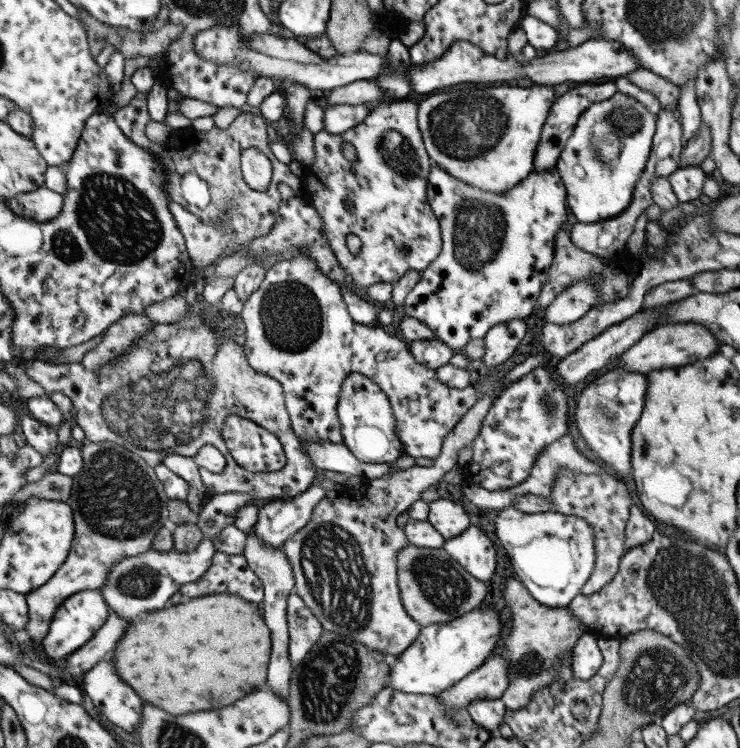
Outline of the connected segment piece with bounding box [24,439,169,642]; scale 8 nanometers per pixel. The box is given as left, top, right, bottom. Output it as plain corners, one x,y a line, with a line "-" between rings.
89,439
84,441
81,453
83,467
78,474
73,476
72,492
67,500
73,509
75,522
75,535
70,552
64,564
46,584
26,593
28,623
24,630
34,642
44,640
44,636
50,630
50,622
54,614
69,596
86,589
102,592
108,573
115,562
122,560
124,556
138,556
151,550
153,538
164,526
164,521
169,518
167,508
169,498
165,488
156,476
154,467
150,466
141,456
114,442
92,442

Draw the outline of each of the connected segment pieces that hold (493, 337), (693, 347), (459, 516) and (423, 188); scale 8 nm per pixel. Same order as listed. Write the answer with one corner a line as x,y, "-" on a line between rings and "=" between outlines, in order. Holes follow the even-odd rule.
514,319
495,324
484,337
486,352
482,358
483,372
509,360
525,334
526,322
524,319
=
676,323
660,325
646,333
632,348
623,352
620,363
615,369
624,369
632,373
640,373
642,376
653,370
661,368
674,368
692,364
700,359
704,360
715,352
720,352
721,342
706,328
698,323
=
437,499
429,504
427,521
448,540
470,528
470,515
459,502
=
390,99
375,103
371,113
354,128
341,133
320,132
314,135
314,163
305,167
309,174
302,183
307,194
301,196
323,220
323,239
335,252
336,260
352,278
355,288
367,288
379,282
394,284
410,270
423,272
437,260
442,248
441,228
428,202
429,174
432,163
425,150
418,125
418,105
-
350,143
356,150
357,160
350,162
342,154
342,144
-
346,237
360,237
361,249
353,255
347,248

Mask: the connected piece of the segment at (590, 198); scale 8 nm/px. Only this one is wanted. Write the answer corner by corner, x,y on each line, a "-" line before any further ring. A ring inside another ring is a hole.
616,91
610,98
591,104
578,119
572,135
563,146
562,153
557,162
557,170
566,186
566,202
568,211
578,223
601,223
603,220
613,219
615,216
626,212
634,198
636,183
644,174
648,158
651,154
651,140
656,130
657,118
639,103
634,97
-
618,137
620,137
620,152
610,162
602,160
600,146
596,140
606,140
616,146
618,150

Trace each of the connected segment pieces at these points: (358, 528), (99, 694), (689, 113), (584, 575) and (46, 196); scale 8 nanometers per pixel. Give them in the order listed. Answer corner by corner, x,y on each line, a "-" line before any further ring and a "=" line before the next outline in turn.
542,354
533,355
517,365
512,365
505,375
505,380
498,382
499,386
493,392
484,396
480,395
477,404
474,404
443,438
441,453
434,459
432,466
416,464
406,470
392,471
390,475
366,481
357,488
346,487
344,493
326,494
316,505
309,523
282,545
293,568
294,591
302,597
304,604
318,618
326,632
343,635
384,655
398,656
410,647
414,640
417,640
421,627
403,608
397,583
397,554
401,548
408,546
409,542
405,530
398,527
396,518
398,514
408,510
413,502
420,500
424,490
430,486
436,486
446,472
458,466
458,453
467,446
472,447
474,439
479,435
482,421
492,408
493,400
496,400
499,392
507,384
528,374
533,368
544,366
546,358
547,356
=
102,659
90,671
87,671
78,682
88,706
101,711
110,722
124,730
128,730
128,732
136,730
141,723
143,700
136,694
135,690
132,690
128,684
116,676
112,660
=
688,81
680,89
677,107
682,115
682,140
688,142
702,125
701,108
697,101
696,81
=
516,507
498,510
494,518
496,534
507,550
515,577
522,581
538,603
548,608
566,608
581,593
584,583
591,577
595,565
595,532
587,520
579,516
560,514
558,511
525,513
=
44,187
6,199
3,203
12,213
36,223
54,220
62,213
62,195

